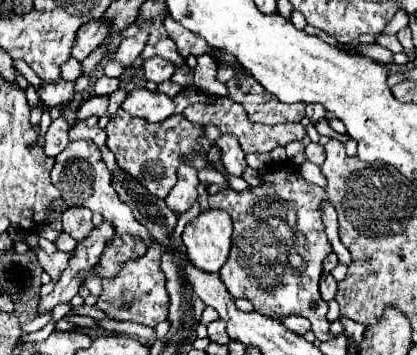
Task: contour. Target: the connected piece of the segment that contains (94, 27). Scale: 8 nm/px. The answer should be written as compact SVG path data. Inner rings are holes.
M100 20L88 22L86 26L82 26L82 28L78 30L70 56L76 58L76 60L88 58L88 54L90 54L90 52L102 42L102 38L106 38L106 36L108 36L108 26L106 26L106 24L102 24Z

